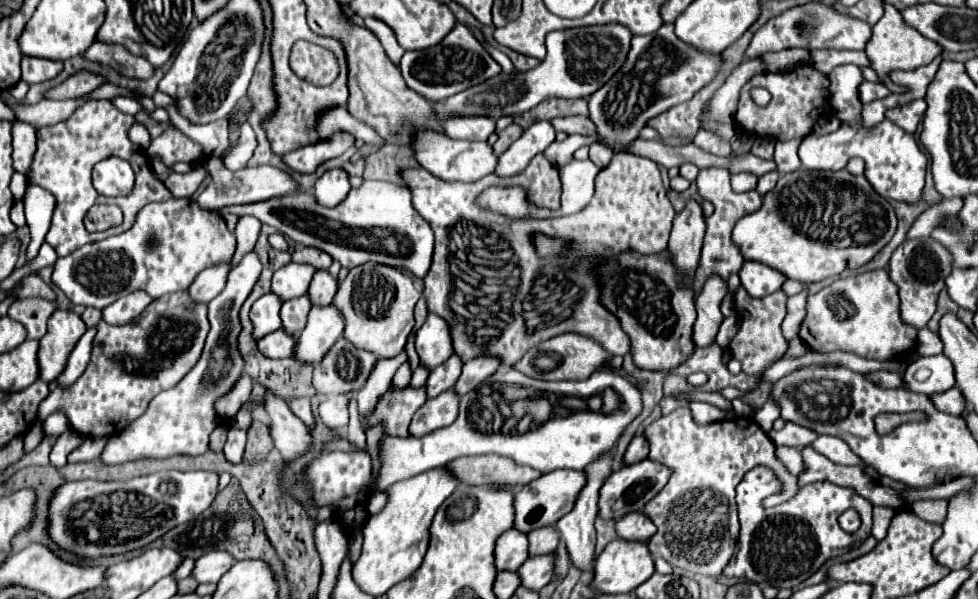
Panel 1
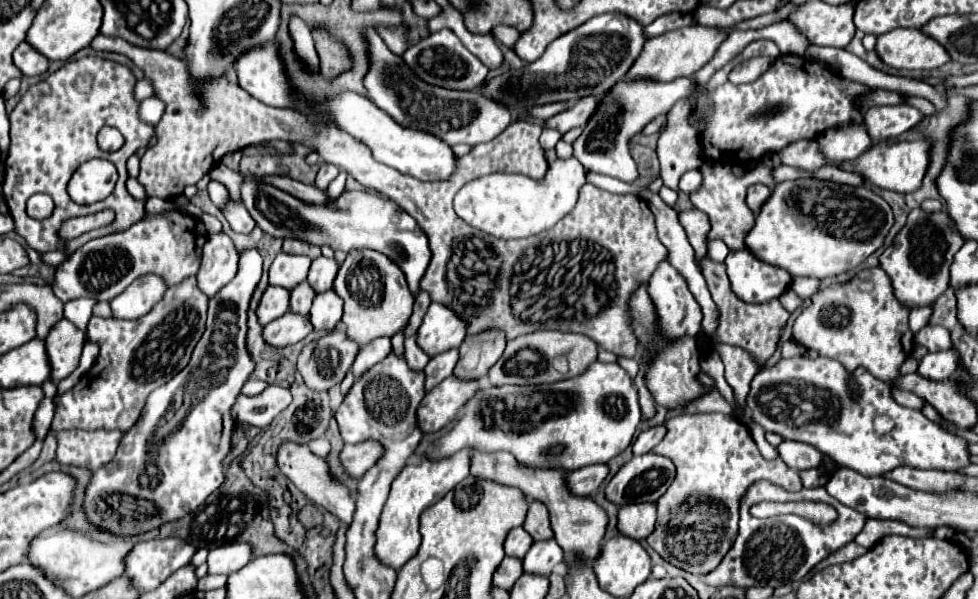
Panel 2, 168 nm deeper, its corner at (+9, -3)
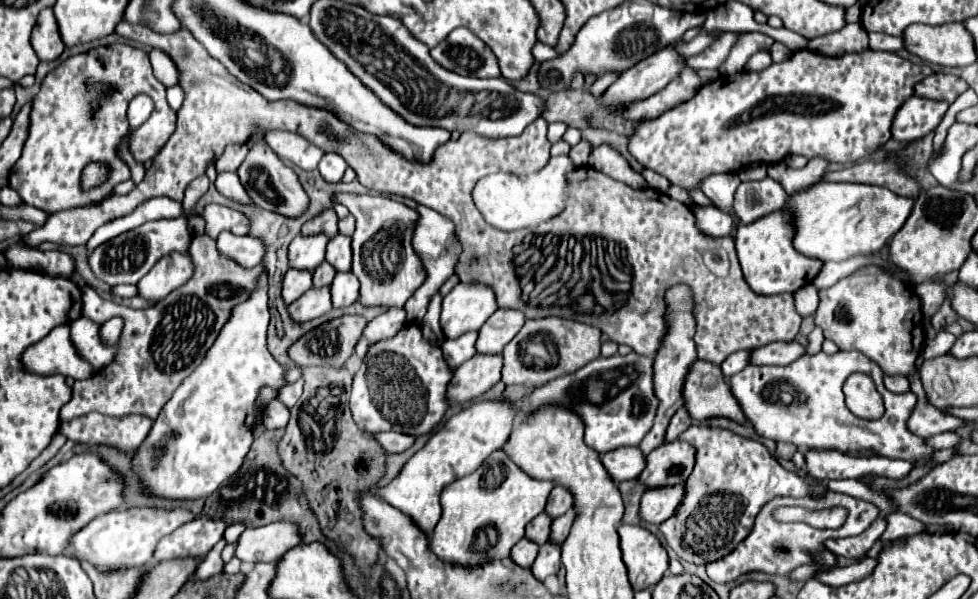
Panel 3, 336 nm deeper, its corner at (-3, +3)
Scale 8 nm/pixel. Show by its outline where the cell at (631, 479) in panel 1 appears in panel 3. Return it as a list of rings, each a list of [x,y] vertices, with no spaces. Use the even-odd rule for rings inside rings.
[[[684,441],[662,443],[646,455],[646,467],[636,479],[640,485],[654,487],[672,487],[684,483],[694,467],[694,447]]]

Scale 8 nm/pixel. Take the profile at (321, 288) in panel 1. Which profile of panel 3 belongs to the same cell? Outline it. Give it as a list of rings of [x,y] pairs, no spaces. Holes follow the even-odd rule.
[[[336,235],[328,247],[326,247],[326,261],[336,269],[336,271],[350,271],[352,263],[352,249],[350,249],[350,237]]]

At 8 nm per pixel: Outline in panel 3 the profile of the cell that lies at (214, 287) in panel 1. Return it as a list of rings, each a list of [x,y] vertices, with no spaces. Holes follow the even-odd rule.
[[[222,231],[216,239],[216,247],[220,255],[226,255],[228,259],[234,259],[236,263],[242,263],[242,267],[256,267],[262,261],[264,245],[256,237],[240,237],[230,231]]]

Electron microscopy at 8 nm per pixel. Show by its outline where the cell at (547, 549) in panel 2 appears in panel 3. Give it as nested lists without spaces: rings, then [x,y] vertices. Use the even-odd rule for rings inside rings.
[[[568,511],[568,513],[562,515],[560,519],[554,519],[554,523],[552,523],[552,533],[550,533],[548,543],[558,543],[558,545],[560,545],[560,543],[566,539],[566,535],[570,533],[572,521],[574,521],[574,511]]]

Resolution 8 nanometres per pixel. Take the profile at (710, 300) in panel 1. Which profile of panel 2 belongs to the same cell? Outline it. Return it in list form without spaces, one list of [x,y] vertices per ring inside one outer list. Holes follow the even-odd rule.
[[[688,209],[688,211],[680,211],[678,213],[680,225],[684,227],[690,245],[696,251],[696,259],[704,257],[708,251],[708,231],[710,231],[710,219],[706,213],[702,213],[700,209]]]

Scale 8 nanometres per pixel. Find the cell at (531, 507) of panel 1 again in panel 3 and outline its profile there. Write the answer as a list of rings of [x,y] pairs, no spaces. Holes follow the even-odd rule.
[[[622,447],[600,457],[604,469],[612,477],[614,483],[636,479],[640,471],[646,467],[644,453],[638,447]]]

